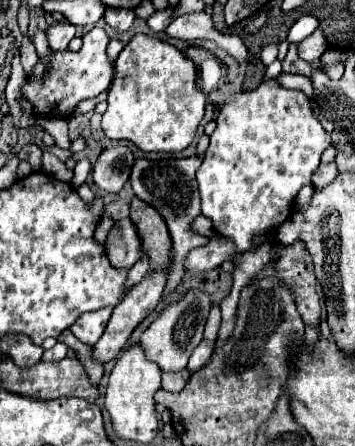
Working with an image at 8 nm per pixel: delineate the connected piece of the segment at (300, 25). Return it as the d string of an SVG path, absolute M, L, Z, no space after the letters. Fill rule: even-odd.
M300 16L294 24L292 24L292 28L290 28L290 32L288 32L288 42L300 42L300 40L304 40L310 32L314 32L314 28L318 26L318 20L314 18L314 16Z

